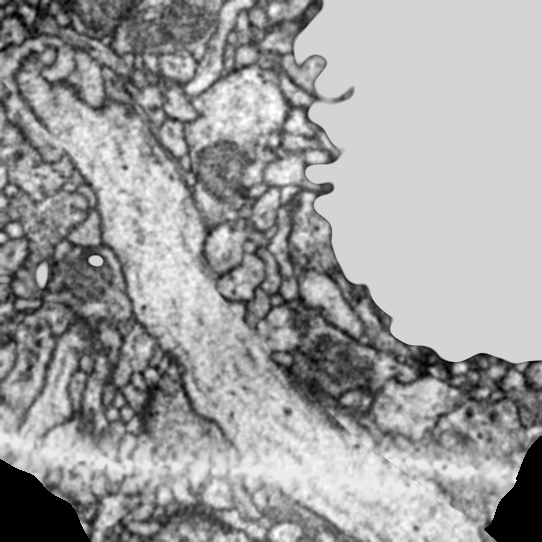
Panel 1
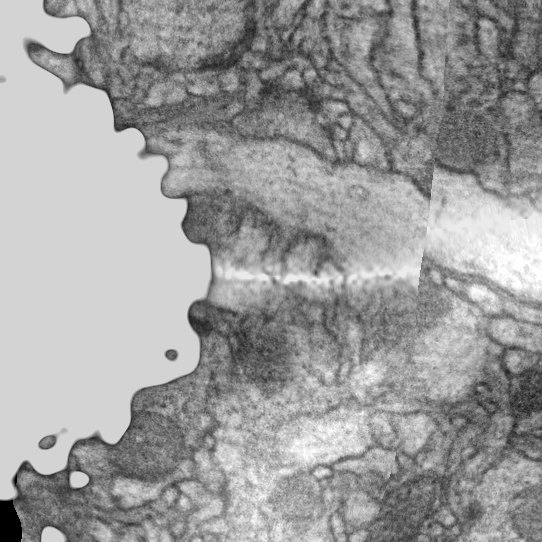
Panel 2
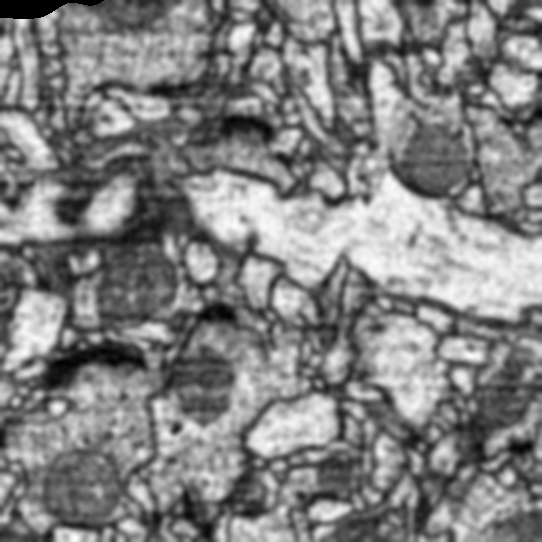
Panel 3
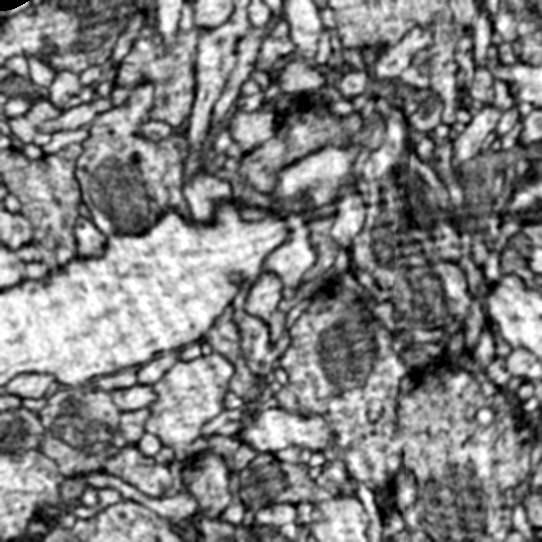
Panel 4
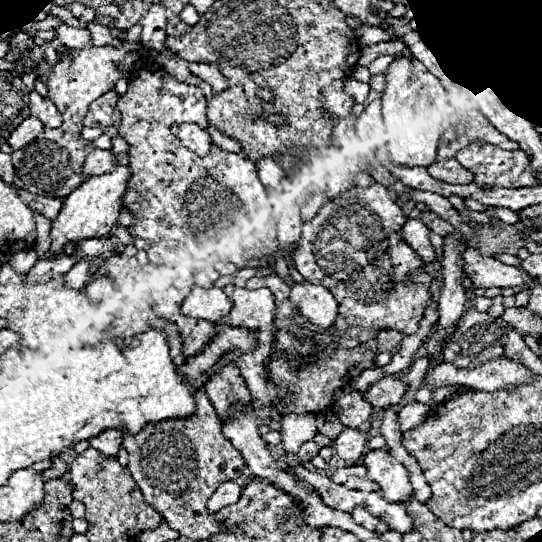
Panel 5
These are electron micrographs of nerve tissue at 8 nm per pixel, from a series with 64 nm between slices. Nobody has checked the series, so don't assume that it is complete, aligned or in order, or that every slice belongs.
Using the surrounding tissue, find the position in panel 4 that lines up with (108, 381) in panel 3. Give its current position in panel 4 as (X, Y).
(441, 388)

